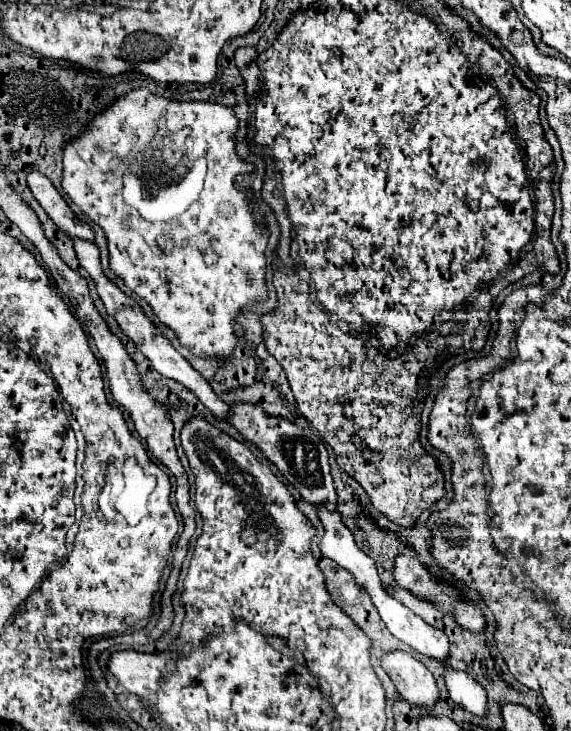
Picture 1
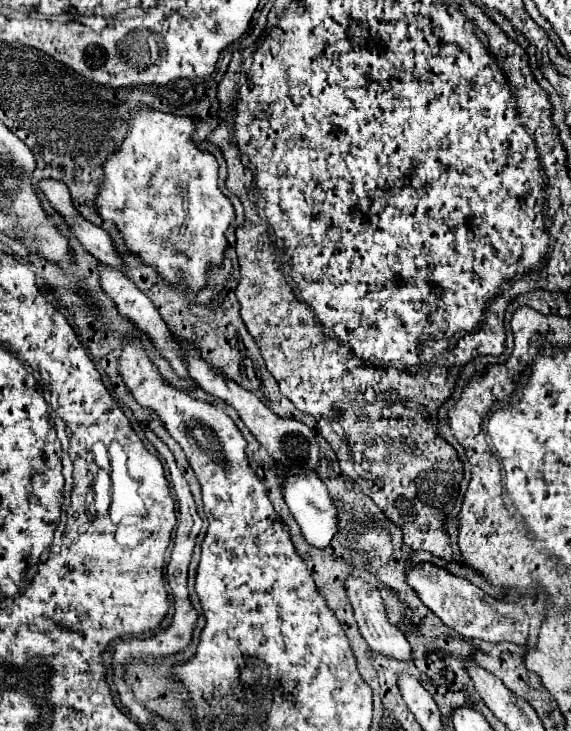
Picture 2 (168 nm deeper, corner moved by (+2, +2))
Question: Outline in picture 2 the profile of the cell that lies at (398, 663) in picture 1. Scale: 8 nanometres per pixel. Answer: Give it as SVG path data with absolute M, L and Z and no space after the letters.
M348 576L344 580L344 586L346 586L346 594L352 602L352 608L354 608L354 616L356 616L356 622L360 626L360 634L362 638L368 642L368 646L376 652L382 652L390 658L396 658L396 660L406 660L410 662L412 656L410 656L410 644L404 636L404 632L400 632L400 628L396 624L390 624L388 622L388 614L386 614L386 606L384 606L384 600L378 592L378 588L374 588L372 584L356 578L356 576Z

